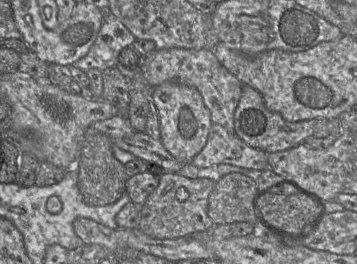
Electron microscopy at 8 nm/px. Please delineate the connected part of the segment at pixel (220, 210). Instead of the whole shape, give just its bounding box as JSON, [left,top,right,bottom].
[207,172,259,225]

